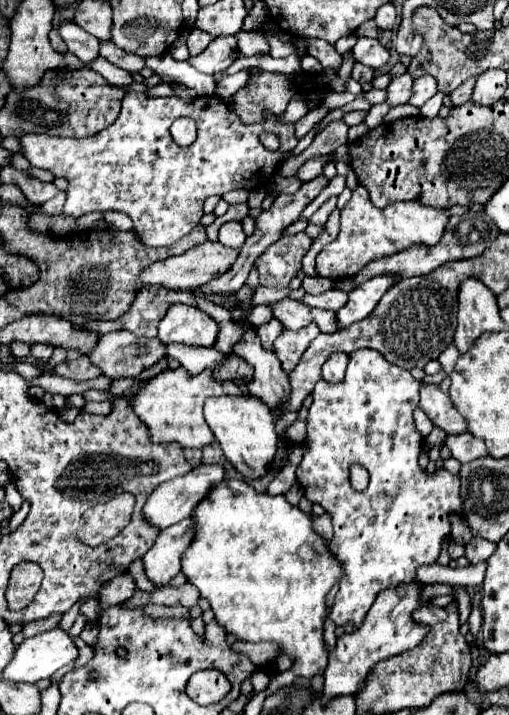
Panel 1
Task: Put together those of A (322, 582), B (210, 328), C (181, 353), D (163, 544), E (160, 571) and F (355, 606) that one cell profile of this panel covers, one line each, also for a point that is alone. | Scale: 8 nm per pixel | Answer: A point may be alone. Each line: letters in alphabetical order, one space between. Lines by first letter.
A
B
C
D E
F

